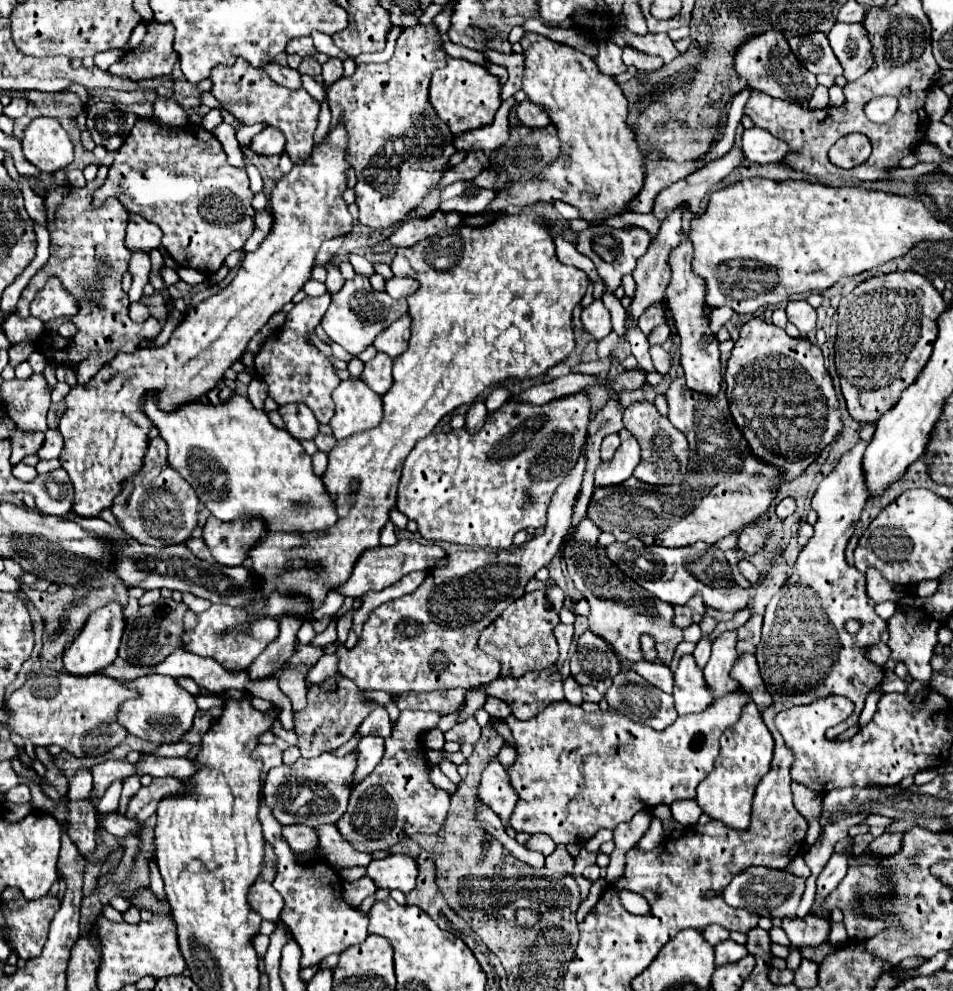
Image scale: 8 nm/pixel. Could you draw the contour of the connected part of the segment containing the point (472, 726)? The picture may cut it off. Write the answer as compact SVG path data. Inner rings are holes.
M471 717L463 723L457 723L453 729L449 729L445 733L445 741L455 741L455 743L477 743L481 735L481 727L477 725L477 721Z

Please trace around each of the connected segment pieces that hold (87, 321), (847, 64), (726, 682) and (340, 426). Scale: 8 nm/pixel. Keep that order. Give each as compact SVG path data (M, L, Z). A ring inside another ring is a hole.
M53 175L27 179L29 185L45 183L49 193L45 199L47 207L47 227L51 231L51 257L49 261L35 273L35 277L25 287L19 303L17 315L29 317L29 303L33 295L47 283L49 277L59 277L65 289L69 289L81 303L81 311L71 317L77 325L77 335L71 339L63 339L57 335L53 323L45 323L45 333L39 339L39 351L49 355L57 361L57 365L69 365L75 375L77 383L85 385L101 369L101 365L109 363L117 353L131 353L139 347L143 339L155 339L161 333L161 323L149 317L145 323L135 323L129 319L129 299L127 293L121 289L121 277L129 265L129 249L125 249L125 227L129 221L129 213L125 207L113 199L105 201L101 209L91 205L91 193L85 189L69 189L57 187L53 183ZM59 347L59 349L55 349Z
M835 23L827 33L829 43L845 69L845 79L855 81L873 67L871 41L861 23Z
M729 631L729 633L723 633L711 645L711 659L709 659L707 667L703 669L703 675L705 675L705 683L707 683L713 699L719 699L719 697L739 689L737 681L731 679L731 669L737 659L735 643L737 643L737 633Z
M355 377L339 383L339 387L333 391L333 401L335 415L329 425L335 439L345 439L353 433L373 429L381 423L381 397Z

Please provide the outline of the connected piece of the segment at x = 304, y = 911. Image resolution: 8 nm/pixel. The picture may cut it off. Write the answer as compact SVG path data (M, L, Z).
M261 803L259 821L263 825L265 841L271 843L277 853L277 877L273 881L273 887L285 899L285 909L281 913L281 919L285 921L293 939L299 943L299 947L303 951L301 967L317 965L331 953L341 953L343 949L347 949L351 945L363 943L369 935L367 933L369 917L361 915L357 909L349 907L341 899L339 875L335 875L335 871L327 863L315 863L315 865L297 863L293 853L289 851L287 841L283 839L279 821L273 817L273 811L265 803Z

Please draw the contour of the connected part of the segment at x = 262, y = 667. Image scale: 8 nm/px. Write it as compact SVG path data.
M281 617L279 637L271 645L267 645L267 649L249 667L249 673L253 679L261 679L271 673L277 673L287 663L287 659L295 651L295 641L297 641L295 635L297 635L301 623L303 621L297 621L297 617Z

